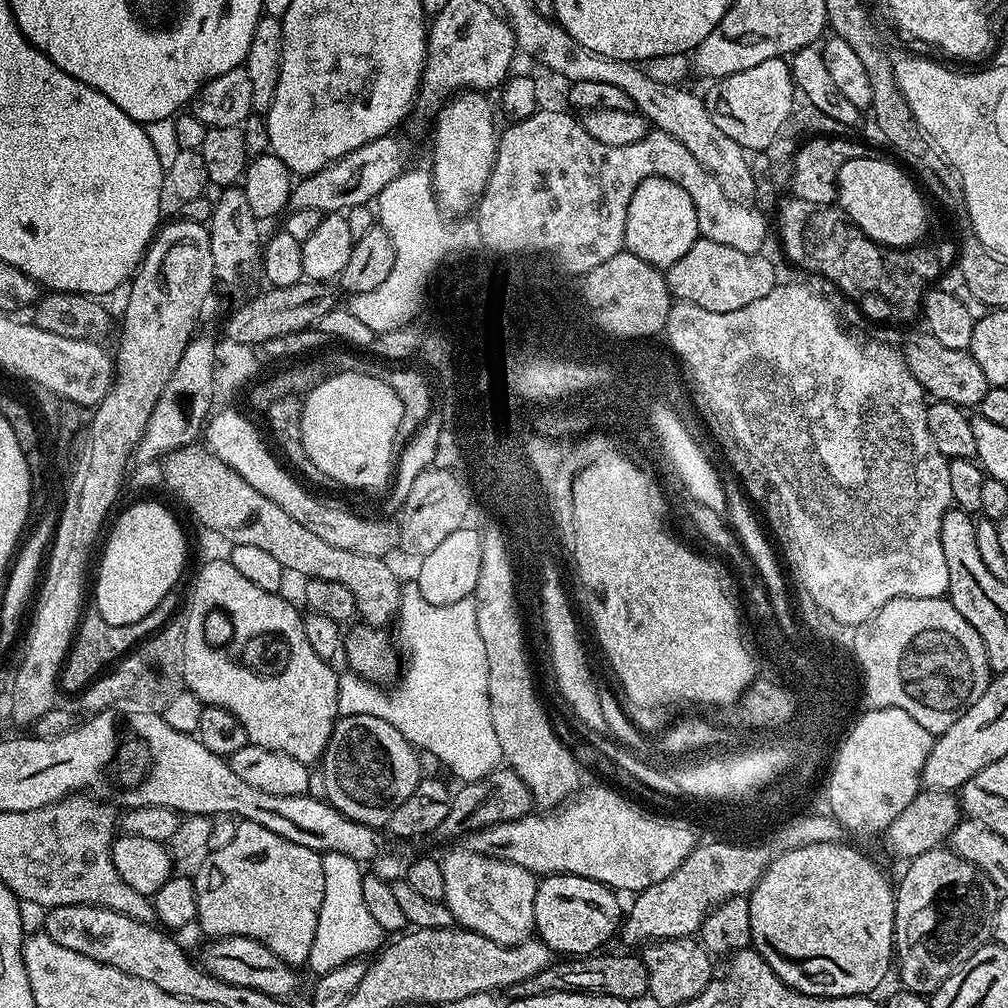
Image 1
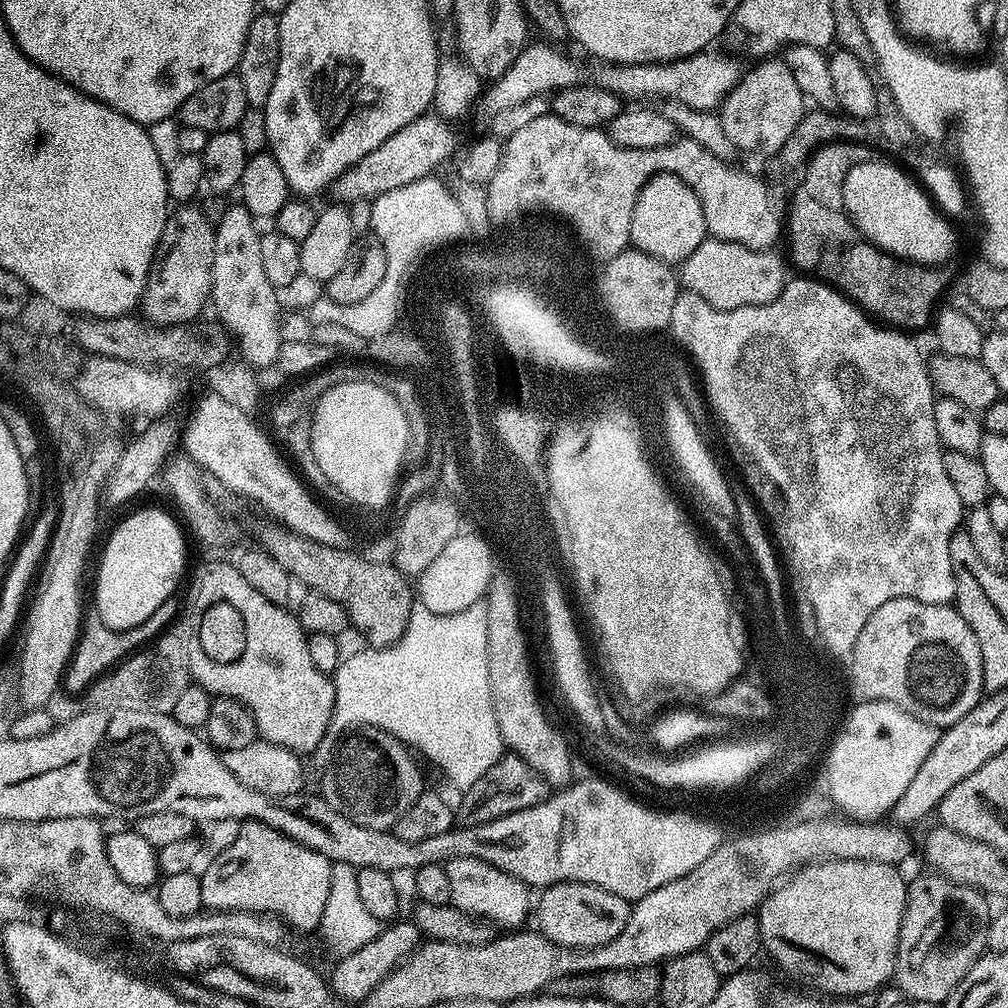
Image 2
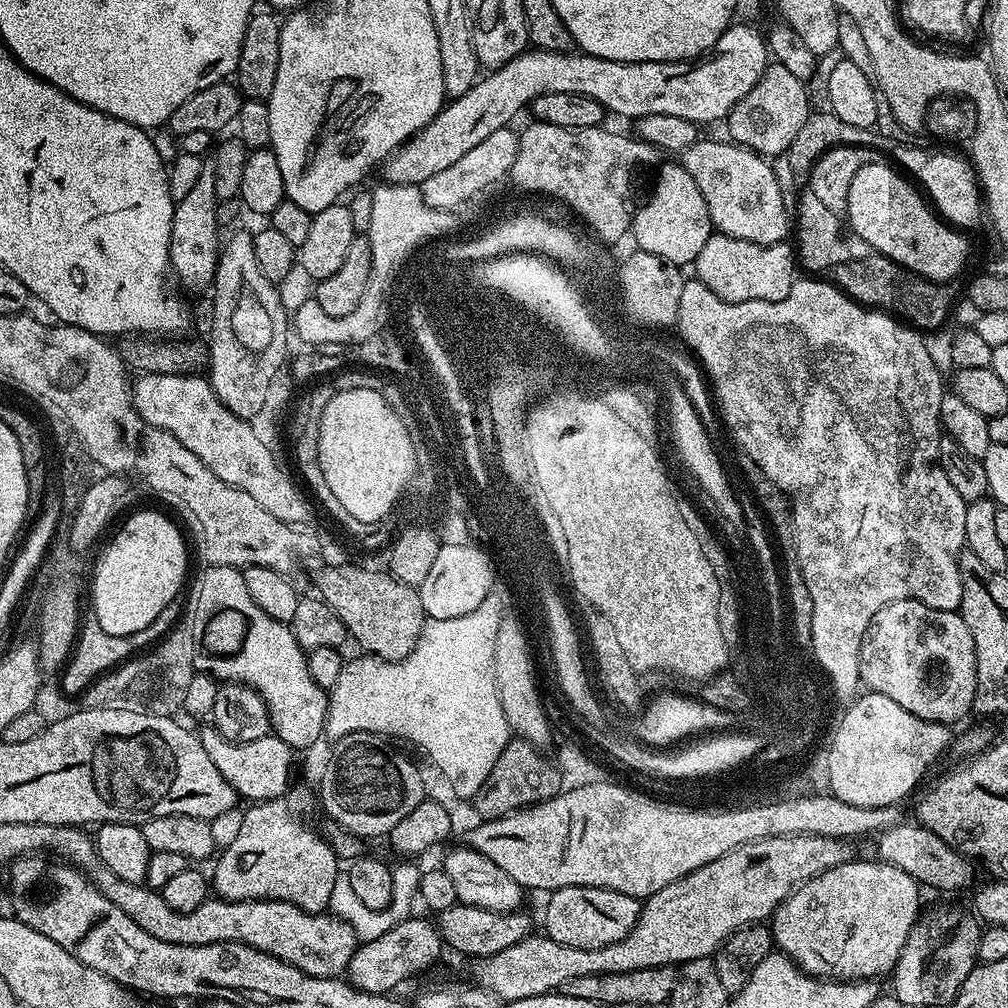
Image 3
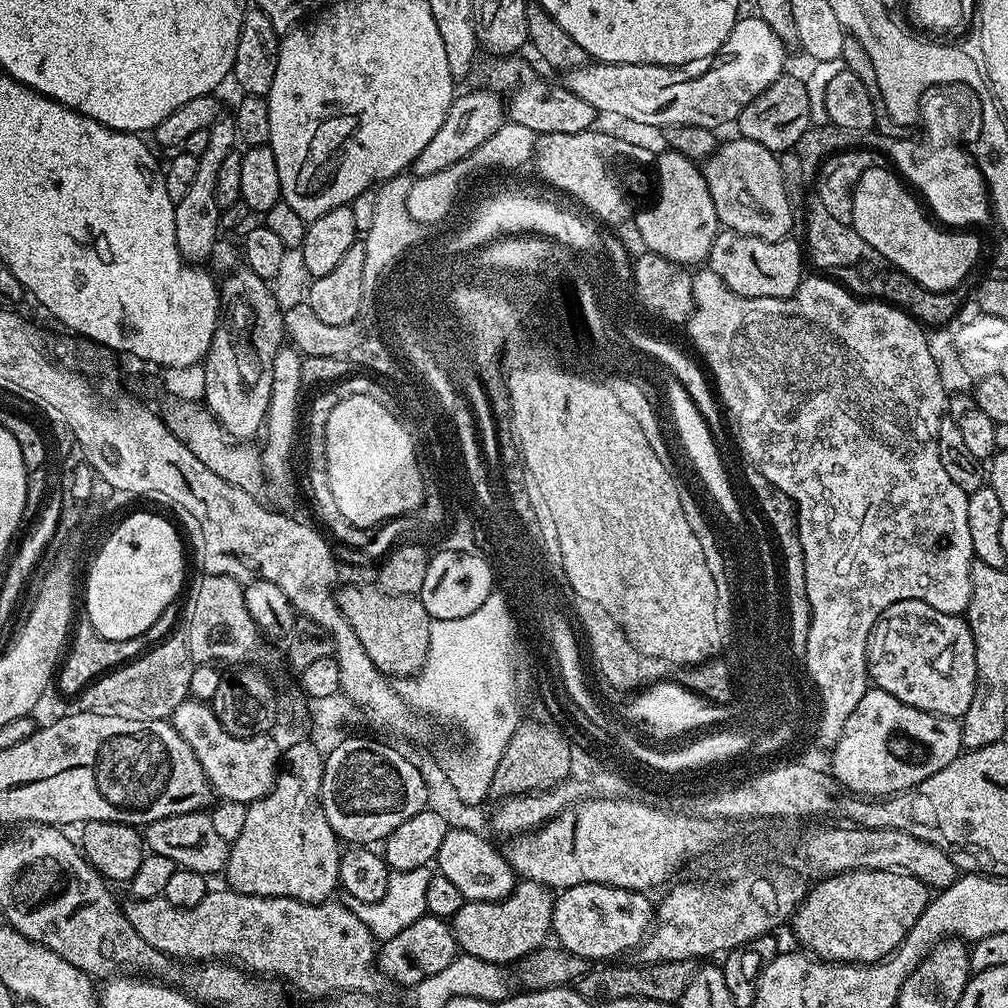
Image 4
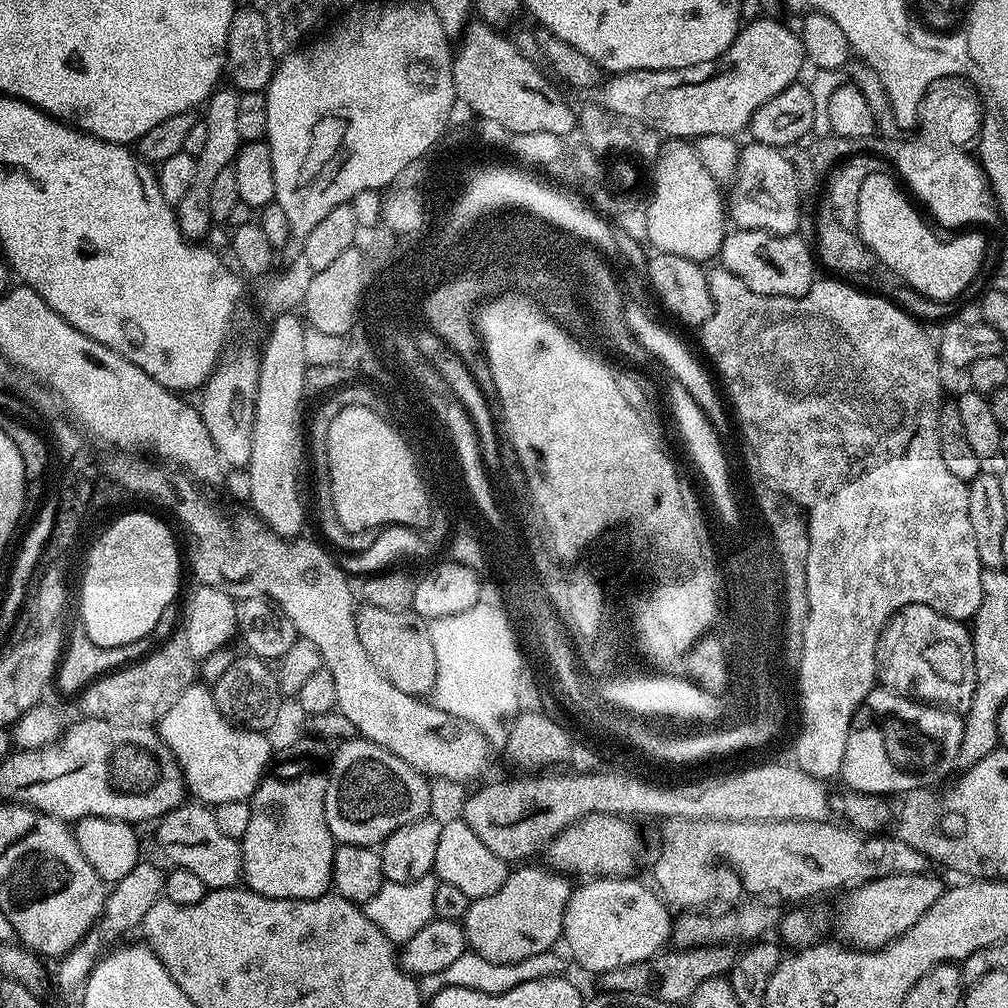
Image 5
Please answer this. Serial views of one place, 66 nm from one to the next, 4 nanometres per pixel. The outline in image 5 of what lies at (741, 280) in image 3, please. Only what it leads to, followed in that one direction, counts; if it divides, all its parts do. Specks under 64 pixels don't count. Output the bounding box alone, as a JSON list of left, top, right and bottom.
[718,228,818,296]

